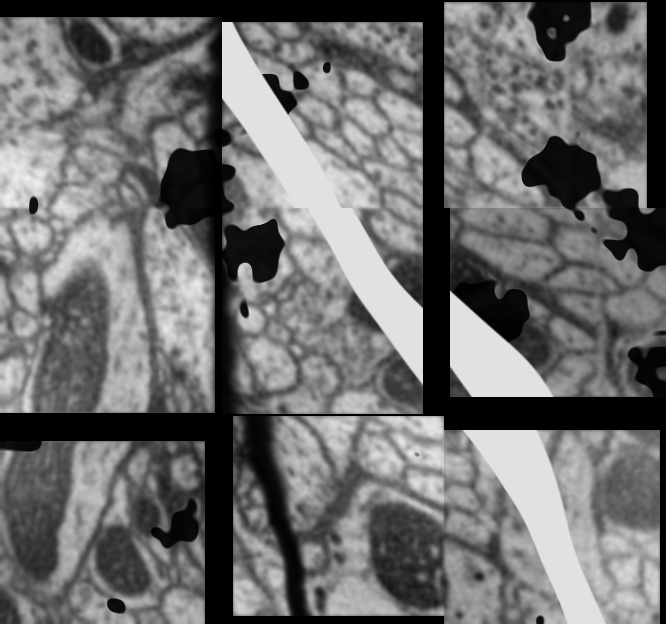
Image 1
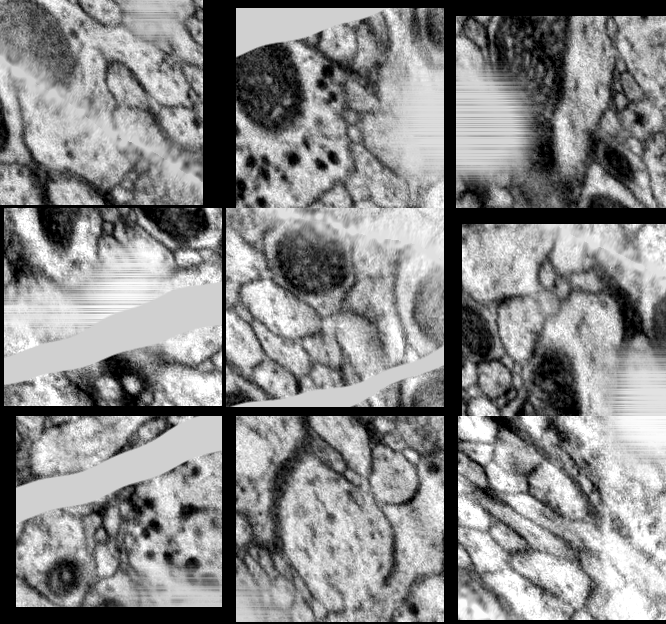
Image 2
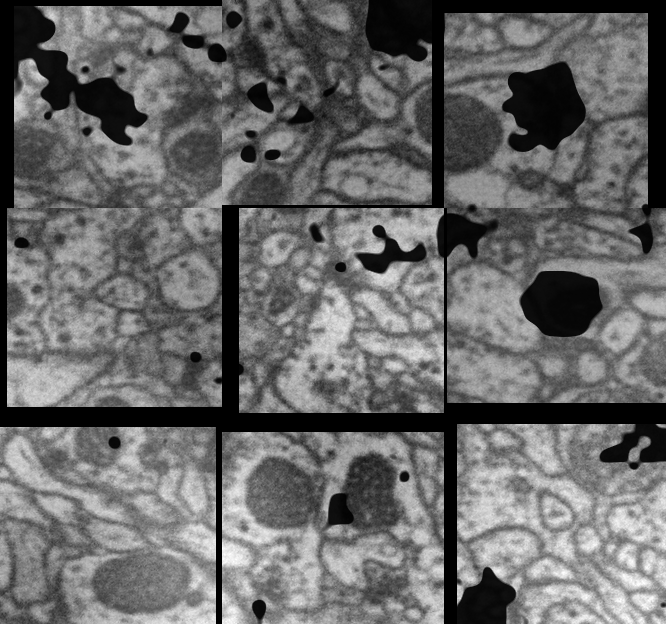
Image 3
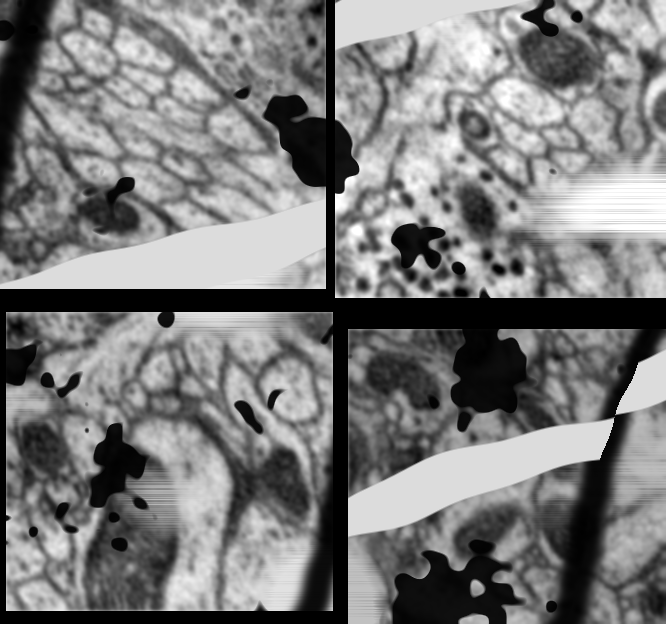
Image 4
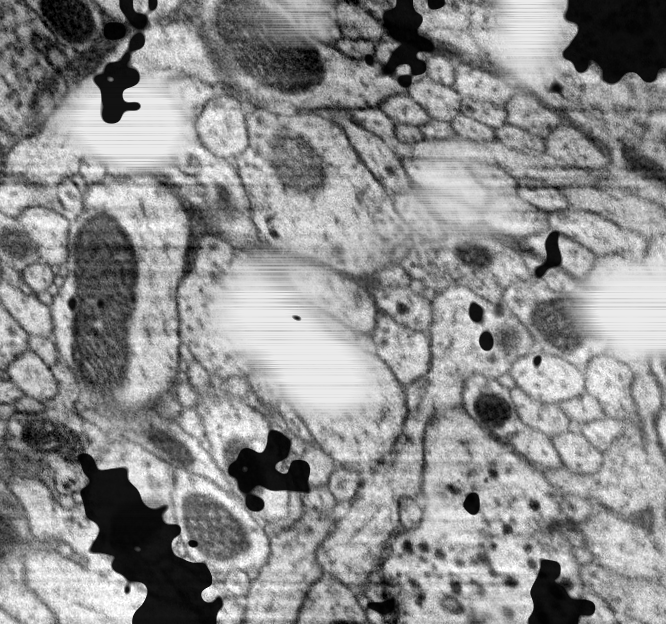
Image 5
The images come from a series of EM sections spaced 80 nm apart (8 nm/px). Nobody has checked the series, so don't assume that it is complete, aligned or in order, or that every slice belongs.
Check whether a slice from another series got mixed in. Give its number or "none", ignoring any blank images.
3

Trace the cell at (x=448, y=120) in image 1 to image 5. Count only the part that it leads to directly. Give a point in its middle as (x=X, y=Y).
(x=525, y=111)

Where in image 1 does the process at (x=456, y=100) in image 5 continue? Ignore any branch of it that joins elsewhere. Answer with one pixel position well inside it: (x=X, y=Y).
(x=364, y=112)

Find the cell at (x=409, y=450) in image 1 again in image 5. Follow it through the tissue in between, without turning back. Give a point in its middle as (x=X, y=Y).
(x=549, y=418)

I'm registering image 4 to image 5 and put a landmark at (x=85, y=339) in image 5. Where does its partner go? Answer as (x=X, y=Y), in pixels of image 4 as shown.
(x=104, y=571)

